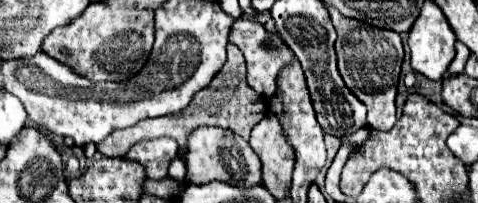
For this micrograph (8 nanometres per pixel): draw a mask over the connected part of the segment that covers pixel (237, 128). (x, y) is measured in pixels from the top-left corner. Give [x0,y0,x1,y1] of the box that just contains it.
[97,42,267,158]

